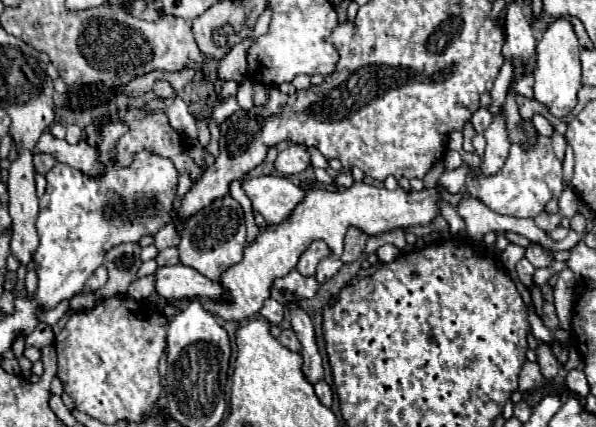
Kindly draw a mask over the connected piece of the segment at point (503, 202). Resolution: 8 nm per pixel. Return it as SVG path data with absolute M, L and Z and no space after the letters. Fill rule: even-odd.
M537 137L533 147L523 149L521 145L511 145L505 167L491 177L473 177L465 181L465 189L483 201L489 209L511 217L535 217L543 211L549 199L561 195L561 165L553 153L553 143L549 137Z

